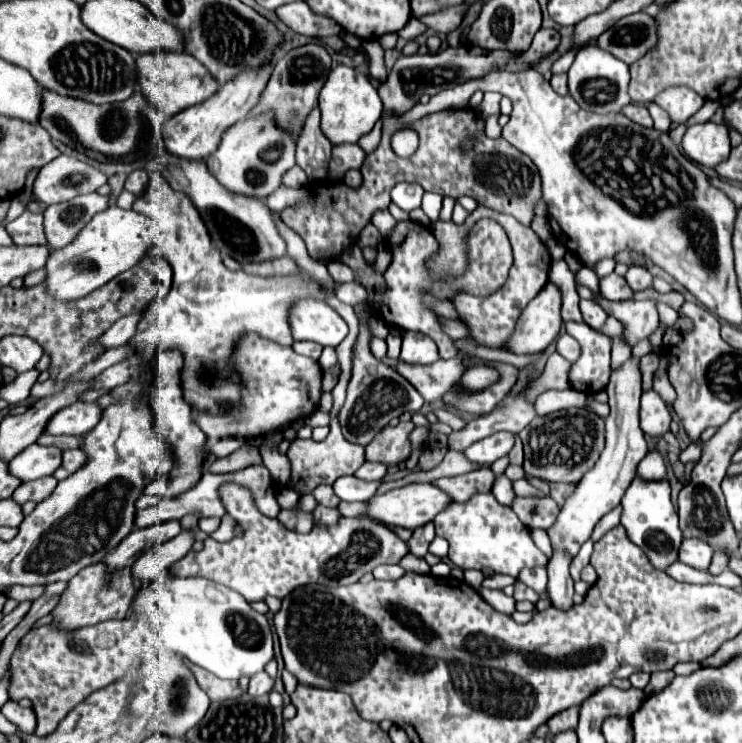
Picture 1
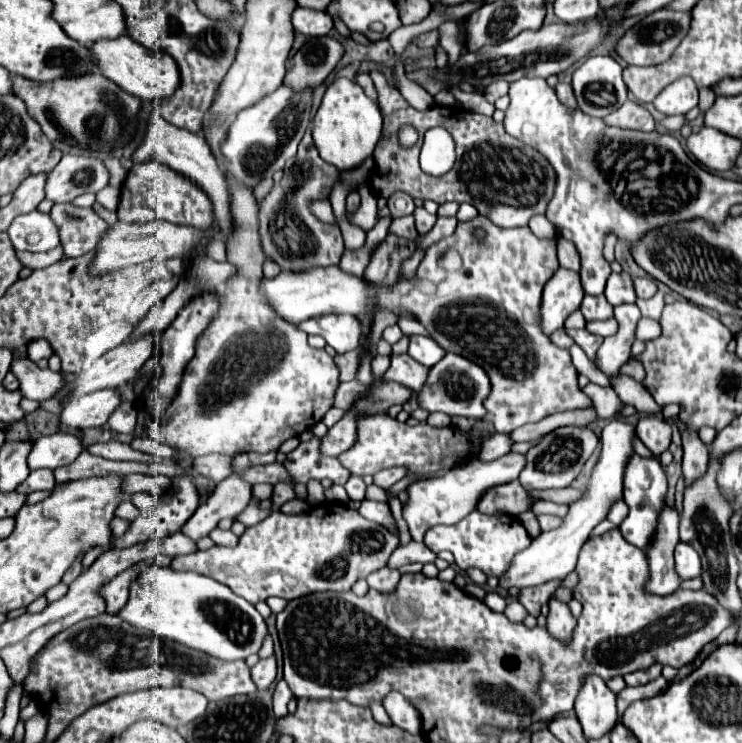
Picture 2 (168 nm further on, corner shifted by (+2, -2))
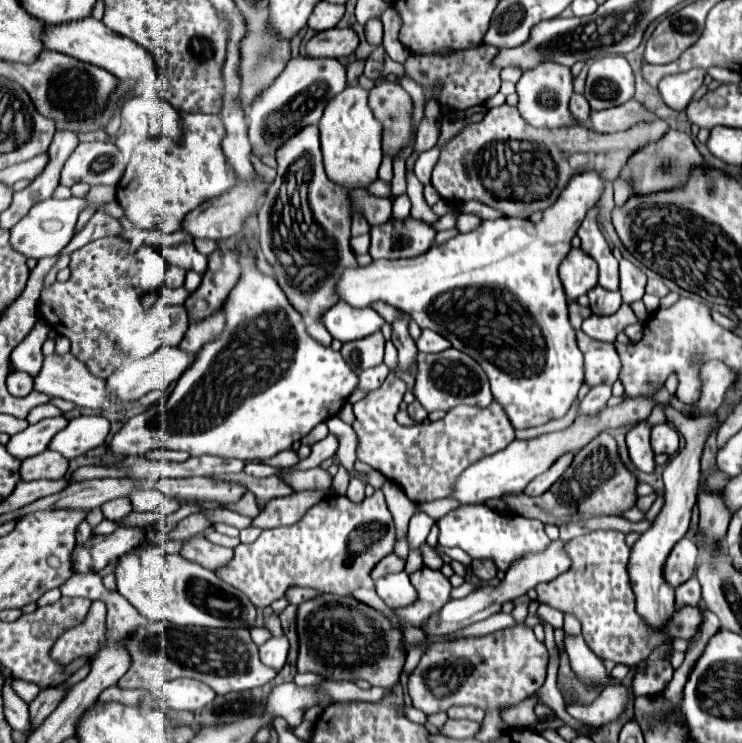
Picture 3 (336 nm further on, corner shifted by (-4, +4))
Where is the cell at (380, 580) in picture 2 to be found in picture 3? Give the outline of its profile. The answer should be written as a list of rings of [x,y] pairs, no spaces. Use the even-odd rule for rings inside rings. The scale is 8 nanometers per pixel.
[[[406,571],[392,573],[392,575],[382,577],[380,581],[376,581],[376,591],[378,591],[378,595],[382,597],[382,601],[390,609],[408,607],[408,605],[416,603],[416,599],[418,599],[416,589],[412,587]]]

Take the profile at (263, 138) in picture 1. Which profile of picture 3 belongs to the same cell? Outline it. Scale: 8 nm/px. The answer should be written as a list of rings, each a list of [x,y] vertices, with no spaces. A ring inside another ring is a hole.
[[[294,57],[288,61],[282,75],[264,91],[256,101],[250,105],[250,111],[246,115],[250,117],[250,143],[256,157],[262,155],[274,155],[276,149],[296,131],[304,129],[306,125],[318,123],[322,117],[322,111],[326,103],[344,91],[346,87],[346,67],[338,59],[330,57]]]

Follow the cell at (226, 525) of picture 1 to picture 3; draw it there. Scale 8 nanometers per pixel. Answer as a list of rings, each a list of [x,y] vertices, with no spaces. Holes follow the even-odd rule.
[[[300,491],[288,497],[280,497],[280,499],[272,499],[266,509],[262,509],[262,513],[254,519],[254,527],[260,529],[270,529],[270,527],[278,527],[278,525],[292,525],[294,521],[302,519],[302,515],[316,505],[320,499],[324,497],[324,491]]]

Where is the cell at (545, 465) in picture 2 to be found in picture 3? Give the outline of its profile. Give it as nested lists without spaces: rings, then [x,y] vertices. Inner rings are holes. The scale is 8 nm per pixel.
[[[564,455],[564,457],[560,457],[560,461],[556,461],[546,473],[542,473],[542,475],[536,477],[536,479],[532,479],[532,481],[528,483],[528,487],[524,489],[524,493],[530,495],[530,497],[536,497],[536,495],[542,495],[544,491],[548,491],[550,485],[568,469],[568,465],[572,463],[572,457],[574,457],[574,455]]]

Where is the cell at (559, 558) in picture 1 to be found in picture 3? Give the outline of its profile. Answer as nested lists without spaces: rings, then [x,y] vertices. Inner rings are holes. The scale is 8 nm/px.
[[[566,637],[566,653],[570,657],[570,665],[574,669],[576,675],[580,675],[580,679],[584,683],[608,683],[608,673],[602,665],[602,659],[596,657],[588,645],[584,643],[582,637]]]

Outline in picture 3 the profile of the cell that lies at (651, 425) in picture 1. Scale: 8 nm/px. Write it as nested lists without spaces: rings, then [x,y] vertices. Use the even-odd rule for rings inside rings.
[[[658,423],[652,429],[652,449],[654,453],[674,455],[678,451],[678,431],[670,423]]]

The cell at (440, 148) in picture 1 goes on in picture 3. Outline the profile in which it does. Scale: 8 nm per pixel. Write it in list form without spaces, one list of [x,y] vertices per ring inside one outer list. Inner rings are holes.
[[[500,105],[488,111],[488,115],[480,123],[472,123],[464,127],[444,149],[442,155],[432,171],[432,185],[440,193],[442,199],[450,203],[464,203],[470,199],[476,199],[480,203],[486,203],[494,209],[500,209],[508,217],[530,217],[534,211],[544,211],[550,207],[562,189],[568,185],[570,177],[576,173],[586,171],[586,157],[592,157],[592,151],[602,151],[602,141],[612,141],[608,151],[634,151],[636,147],[646,147],[658,139],[662,139],[668,133],[668,123],[662,119],[654,121],[640,121],[628,131],[622,133],[592,133],[586,127],[560,127],[560,129],[536,129],[528,125],[516,107],[512,105]]]

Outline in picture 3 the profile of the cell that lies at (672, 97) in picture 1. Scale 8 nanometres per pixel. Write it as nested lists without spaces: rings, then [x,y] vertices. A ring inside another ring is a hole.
[[[690,69],[690,71],[684,71],[684,73],[666,75],[658,83],[658,89],[660,89],[666,105],[682,111],[692,101],[694,93],[700,89],[704,77],[706,77],[704,69]]]

